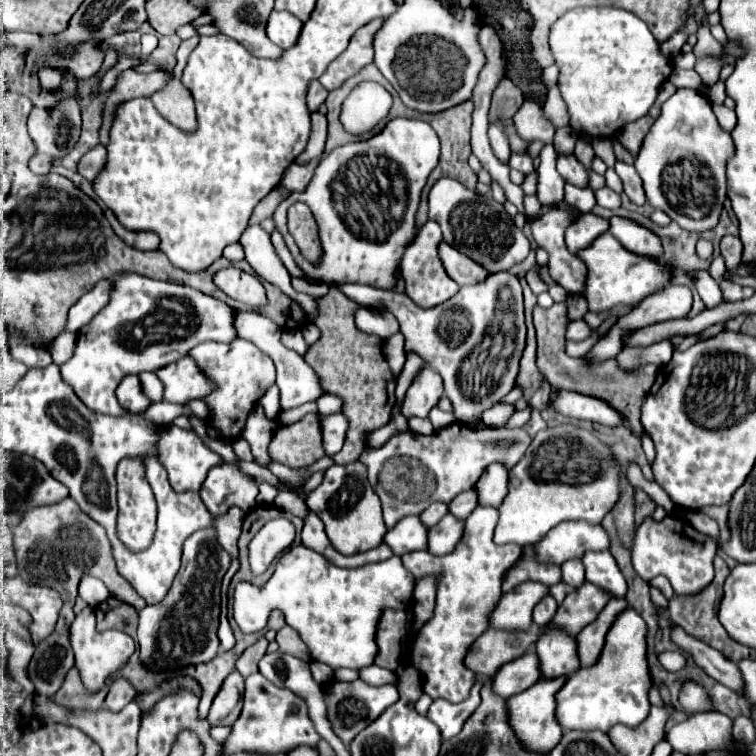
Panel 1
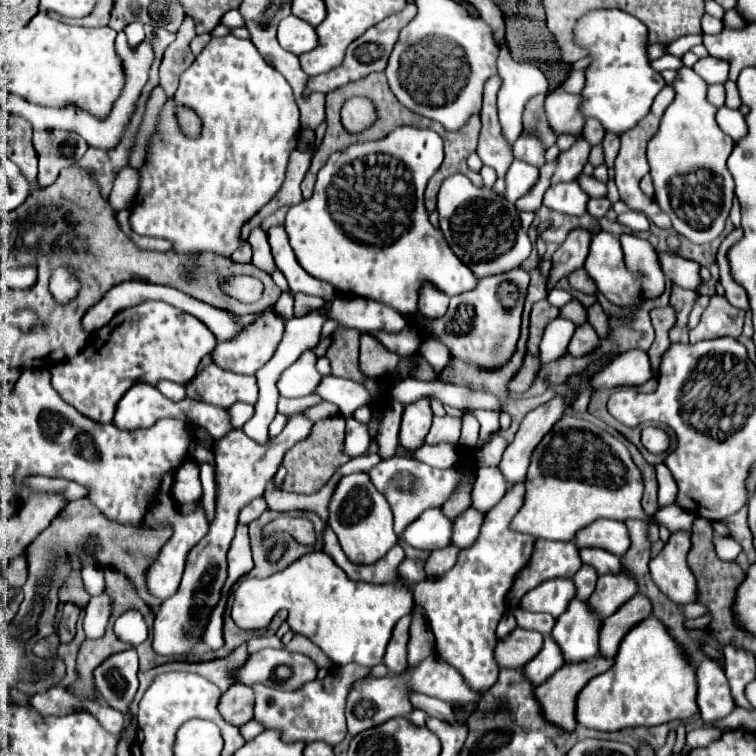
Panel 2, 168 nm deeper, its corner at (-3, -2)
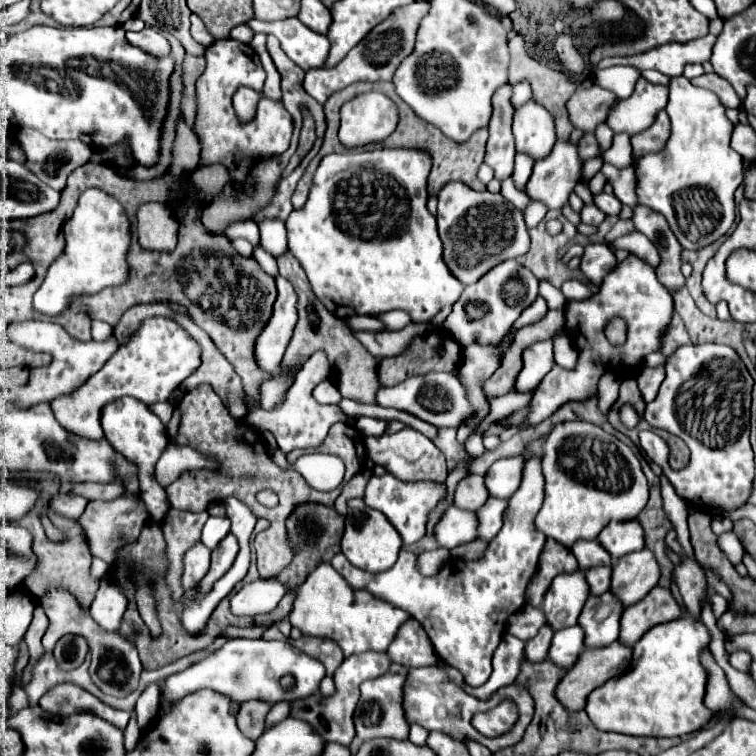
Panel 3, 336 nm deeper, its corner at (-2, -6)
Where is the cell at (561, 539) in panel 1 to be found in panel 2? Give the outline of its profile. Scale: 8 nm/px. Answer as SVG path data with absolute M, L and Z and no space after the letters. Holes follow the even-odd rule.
M598 519L598 521L594 521L594 525L588 525L588 529L578 533L576 545L580 549L586 545L602 547L602 549L622 557L630 547L630 533L622 521Z

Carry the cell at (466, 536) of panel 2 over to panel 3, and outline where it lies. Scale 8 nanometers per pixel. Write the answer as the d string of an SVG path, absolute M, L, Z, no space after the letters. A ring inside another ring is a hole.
M487 499L487 503L477 511L479 521L479 539L491 541L497 535L497 529L503 525L503 511L507 501L503 499Z

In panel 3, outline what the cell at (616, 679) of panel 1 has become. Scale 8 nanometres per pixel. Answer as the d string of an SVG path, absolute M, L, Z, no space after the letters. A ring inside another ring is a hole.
M689 615L651 627L633 645L631 667L589 693L585 711L593 725L641 737L677 737L701 729L713 717L703 705L707 673L699 663L699 651L709 641L707 627Z

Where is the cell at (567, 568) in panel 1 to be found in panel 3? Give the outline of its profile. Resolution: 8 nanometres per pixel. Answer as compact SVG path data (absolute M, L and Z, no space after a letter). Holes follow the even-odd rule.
M593 567L585 571L585 579L589 585L591 595L601 595L609 591L609 579L611 579L611 567Z

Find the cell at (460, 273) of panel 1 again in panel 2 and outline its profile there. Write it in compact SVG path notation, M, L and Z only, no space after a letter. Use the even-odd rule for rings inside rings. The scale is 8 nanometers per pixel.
M398 127L380 141L356 143L330 155L326 165L318 171L314 195L308 201L292 205L284 223L290 245L302 269L312 277L330 283L336 293L388 303L402 315L410 317L418 313L418 293L426 283L446 293L448 297L474 289L474 273L462 265L462 261L458 261L458 257L446 245L442 231L432 225L429 213L424 209L426 183L438 171L442 159L444 151L440 135L432 129L416 127Z

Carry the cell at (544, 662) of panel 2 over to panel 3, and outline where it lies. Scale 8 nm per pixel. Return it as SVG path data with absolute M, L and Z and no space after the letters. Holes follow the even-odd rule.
M577 625L567 627L567 629L561 629L553 635L547 659L553 661L553 665L561 665L563 669L569 669L569 665L573 665L577 661L581 649L583 649L581 627L577 627Z

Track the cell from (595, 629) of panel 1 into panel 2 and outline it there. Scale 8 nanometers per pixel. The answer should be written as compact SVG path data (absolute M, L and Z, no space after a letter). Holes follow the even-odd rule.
M634 595L614 615L606 617L600 629L600 655L614 657L618 653L624 635L650 615L652 615L650 599L646 595Z

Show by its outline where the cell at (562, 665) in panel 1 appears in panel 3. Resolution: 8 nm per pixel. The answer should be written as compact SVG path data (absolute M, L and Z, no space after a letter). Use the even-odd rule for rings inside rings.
M611 593L589 597L579 615L579 627L585 633L585 647L601 649L617 641L621 613L623 607Z

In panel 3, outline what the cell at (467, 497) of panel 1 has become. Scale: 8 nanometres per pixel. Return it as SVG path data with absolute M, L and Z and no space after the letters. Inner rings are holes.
M521 455L495 461L485 473L485 487L489 489L489 497L509 499L521 483L521 471L523 471Z

